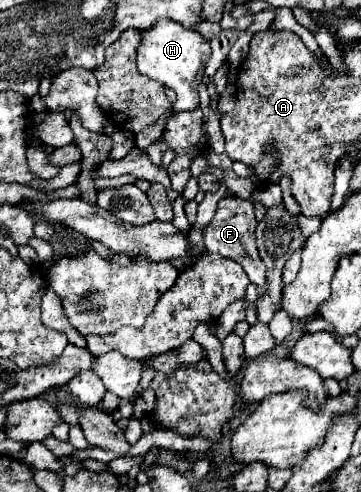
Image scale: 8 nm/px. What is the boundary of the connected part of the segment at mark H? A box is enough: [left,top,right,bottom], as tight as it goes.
[136,19,210,151]

